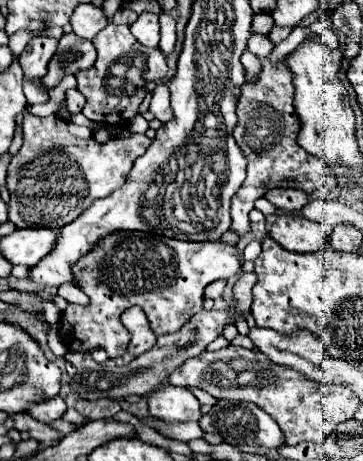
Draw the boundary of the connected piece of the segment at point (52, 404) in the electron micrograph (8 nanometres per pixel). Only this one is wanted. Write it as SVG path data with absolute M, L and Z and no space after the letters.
M60 395L52 397L48 401L40 401L40 405L30 405L28 407L28 415L32 415L34 419L38 419L42 423L50 423L50 421L58 419L64 411L66 411L66 403L62 401Z

